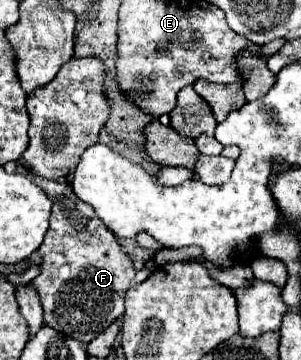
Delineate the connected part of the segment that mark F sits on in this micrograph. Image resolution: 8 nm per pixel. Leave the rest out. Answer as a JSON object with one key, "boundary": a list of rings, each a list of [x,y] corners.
{"boundary":[[[21,164],[19,172],[39,184],[45,194],[53,198],[49,230],[45,232],[45,240],[39,246],[43,258],[41,274],[31,280],[31,286],[35,286],[45,310],[45,324],[87,344],[123,314],[125,292],[131,286],[147,280],[155,268],[135,270],[125,250],[119,246],[115,234],[97,218],[93,206],[81,202],[73,194],[71,186],[37,178],[37,174]]]}

